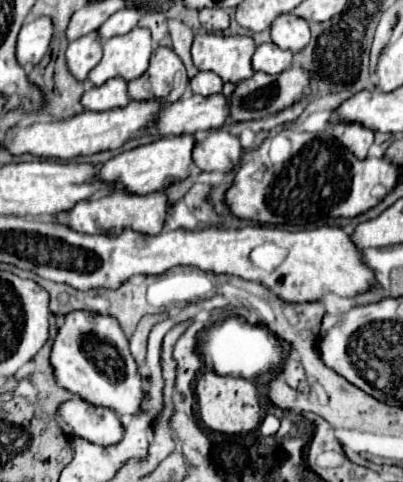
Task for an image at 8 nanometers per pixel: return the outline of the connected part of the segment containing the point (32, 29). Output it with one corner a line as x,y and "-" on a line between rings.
38,17
30,23
26,23
18,35
18,47
16,47
16,57
20,65
32,63
38,65
48,51
50,39
54,33
54,25
50,17

